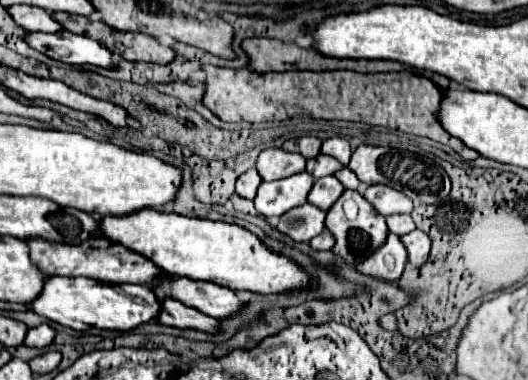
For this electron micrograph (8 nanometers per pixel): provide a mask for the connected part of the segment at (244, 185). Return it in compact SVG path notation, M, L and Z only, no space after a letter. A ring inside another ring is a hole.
M253 167L253 169L245 171L245 173L237 179L237 195L239 195L239 197L245 197L245 199L255 199L259 185L261 185L261 177L259 177L257 169Z

